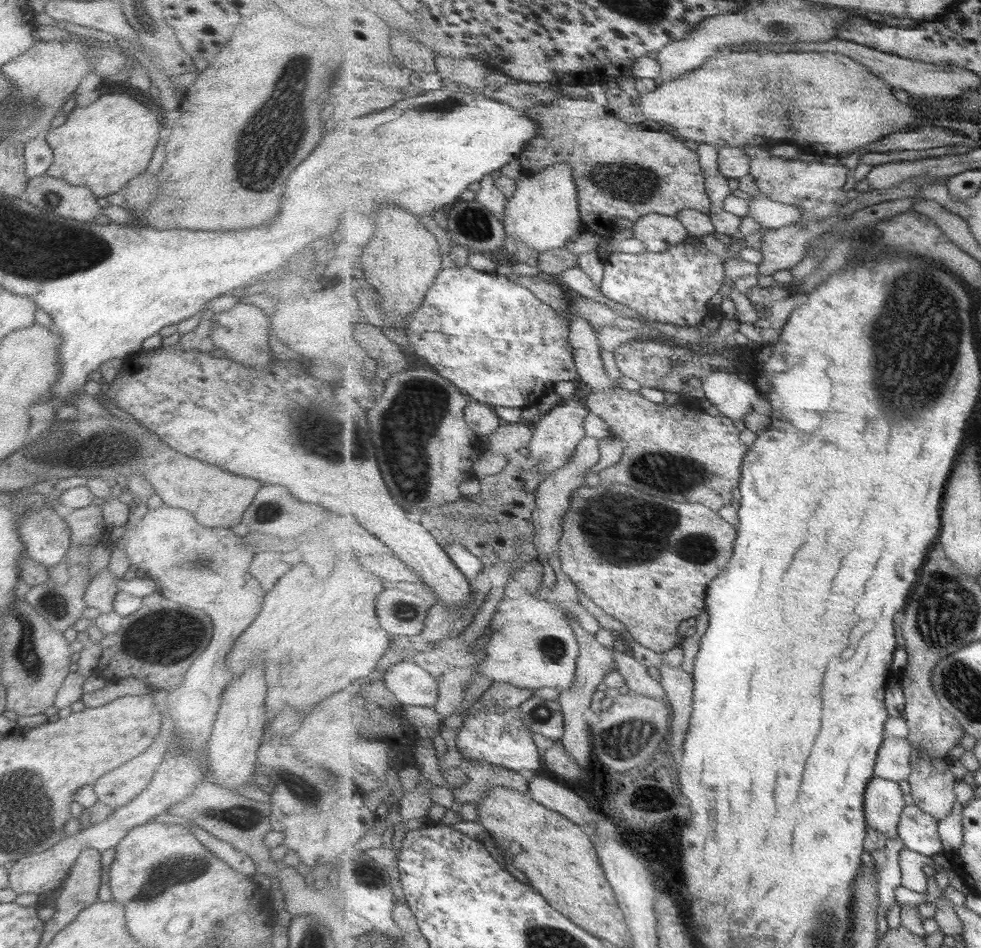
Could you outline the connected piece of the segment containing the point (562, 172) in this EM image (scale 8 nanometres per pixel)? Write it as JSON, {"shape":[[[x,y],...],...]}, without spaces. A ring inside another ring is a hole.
{"shape":[[[569,162],[551,166],[538,174],[523,176],[516,194],[509,199],[503,220],[508,233],[505,248],[514,254],[518,242],[542,253],[566,248],[572,237],[584,229],[580,201],[579,186]]]}

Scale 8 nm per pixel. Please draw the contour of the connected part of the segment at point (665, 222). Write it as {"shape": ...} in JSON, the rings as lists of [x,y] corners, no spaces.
{"shape":[[[656,213],[637,220],[633,231],[650,252],[666,252],[691,237],[678,217]]]}

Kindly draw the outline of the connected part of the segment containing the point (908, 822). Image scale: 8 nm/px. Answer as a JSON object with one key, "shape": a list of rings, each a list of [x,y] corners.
{"shape":[[[917,804],[907,805],[899,826],[899,834],[908,848],[933,857],[945,850],[940,832],[940,820],[932,813],[922,810]]]}

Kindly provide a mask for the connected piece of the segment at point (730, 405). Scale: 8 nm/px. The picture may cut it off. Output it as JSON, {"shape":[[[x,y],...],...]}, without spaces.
{"shape":[[[722,369],[704,379],[703,388],[722,414],[734,421],[745,421],[753,413],[754,400],[762,394],[753,382],[731,376],[729,371]]]}

